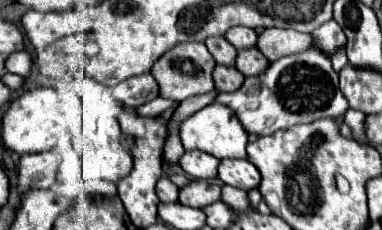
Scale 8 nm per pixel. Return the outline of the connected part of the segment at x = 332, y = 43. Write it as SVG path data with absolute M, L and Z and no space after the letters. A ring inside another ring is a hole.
M331 19L325 25L321 25L319 29L315 29L313 37L315 37L315 45L313 47L323 49L327 55L333 55L333 51L337 47L345 45L345 33L343 33L341 25L335 19Z

